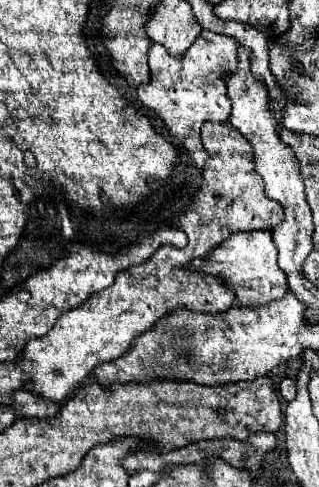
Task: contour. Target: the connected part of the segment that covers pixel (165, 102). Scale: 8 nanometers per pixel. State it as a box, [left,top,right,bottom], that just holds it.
[138,30,238,170]

